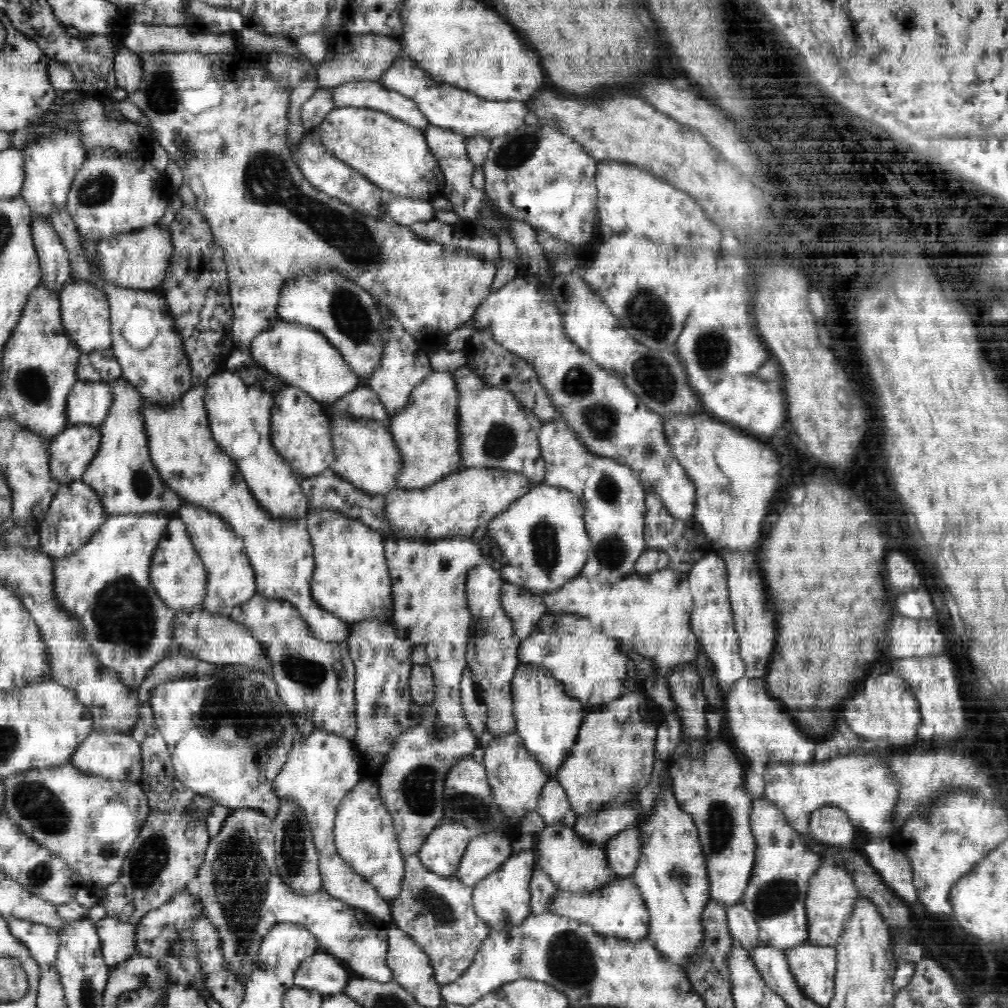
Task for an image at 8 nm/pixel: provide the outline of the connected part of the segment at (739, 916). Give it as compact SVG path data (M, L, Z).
M736 903L727 907L727 924L733 939L740 940L745 949L751 950L759 944L759 929L756 920L744 905Z

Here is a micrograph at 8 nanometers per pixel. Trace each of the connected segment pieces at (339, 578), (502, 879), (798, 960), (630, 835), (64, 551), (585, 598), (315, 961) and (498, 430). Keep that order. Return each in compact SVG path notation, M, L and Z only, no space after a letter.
M310 510L306 517L312 547L315 548L316 569L311 582L314 600L346 624L392 622L395 605L383 547L384 536L338 511Z
M532 849L512 853L496 872L489 873L478 884L473 886L473 908L479 918L487 922L491 929L497 932L509 929L510 926L520 925L532 914L530 911L531 888L533 872L537 868L538 858Z
M804 942L785 952L789 970L800 991L816 1004L827 1006L833 997L837 970L836 949L832 945Z
M635 828L624 829L604 845L608 866L618 878L630 878L641 855L640 833Z
M76 480L68 485L62 485L39 523L40 546L38 550L49 558L68 557L75 550L80 549L85 541L89 541L108 517L109 514L103 507L102 498L87 482Z
M664 568L647 575L633 572L615 583L600 584L580 574L558 591L543 595L543 601L550 613L587 617L611 637L624 637L624 632L630 632L626 641L630 650L651 660L656 672L669 676L679 665L695 662L700 648L691 629L693 596L688 575Z
M318 951L299 967L295 974L295 986L316 990L323 996L339 995L346 991L353 976L334 956Z
M467 365L451 371L457 388L458 448L462 466L472 468L499 468L518 472L532 484L542 484L545 462L537 439L543 424L536 416L524 411L513 395L502 388L486 385Z

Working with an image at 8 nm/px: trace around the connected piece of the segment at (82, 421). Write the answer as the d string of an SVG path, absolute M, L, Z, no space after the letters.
M76 381L65 405L68 424L99 427L108 416L112 401L113 390L109 383Z

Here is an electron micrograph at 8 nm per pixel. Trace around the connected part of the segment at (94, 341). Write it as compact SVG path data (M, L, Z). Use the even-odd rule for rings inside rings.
M71 278L59 292L61 321L72 344L78 351L103 351L112 346L110 303L107 293L98 289L90 281Z

